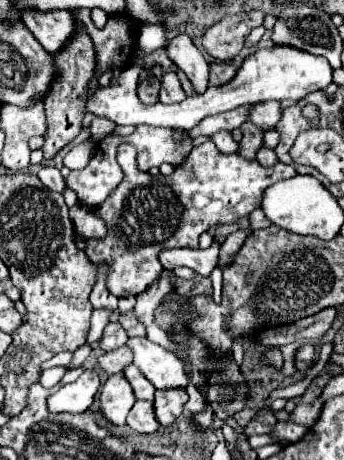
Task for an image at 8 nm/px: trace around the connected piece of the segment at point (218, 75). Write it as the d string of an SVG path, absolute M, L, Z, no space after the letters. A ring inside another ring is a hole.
M214 61L210 63L210 85L224 85L234 77L236 69L232 61Z

